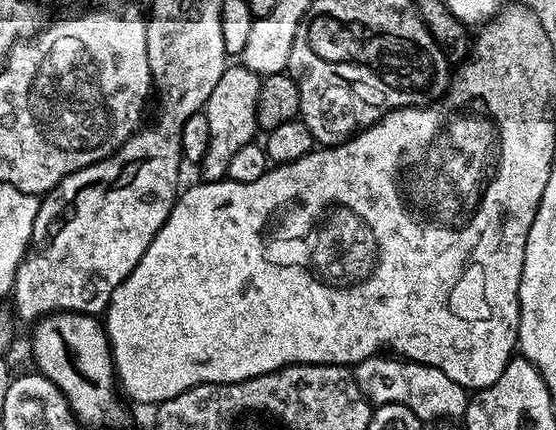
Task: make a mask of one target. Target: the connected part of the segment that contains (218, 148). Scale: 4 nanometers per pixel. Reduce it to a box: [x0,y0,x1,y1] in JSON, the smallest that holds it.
[200,65,262,183]

